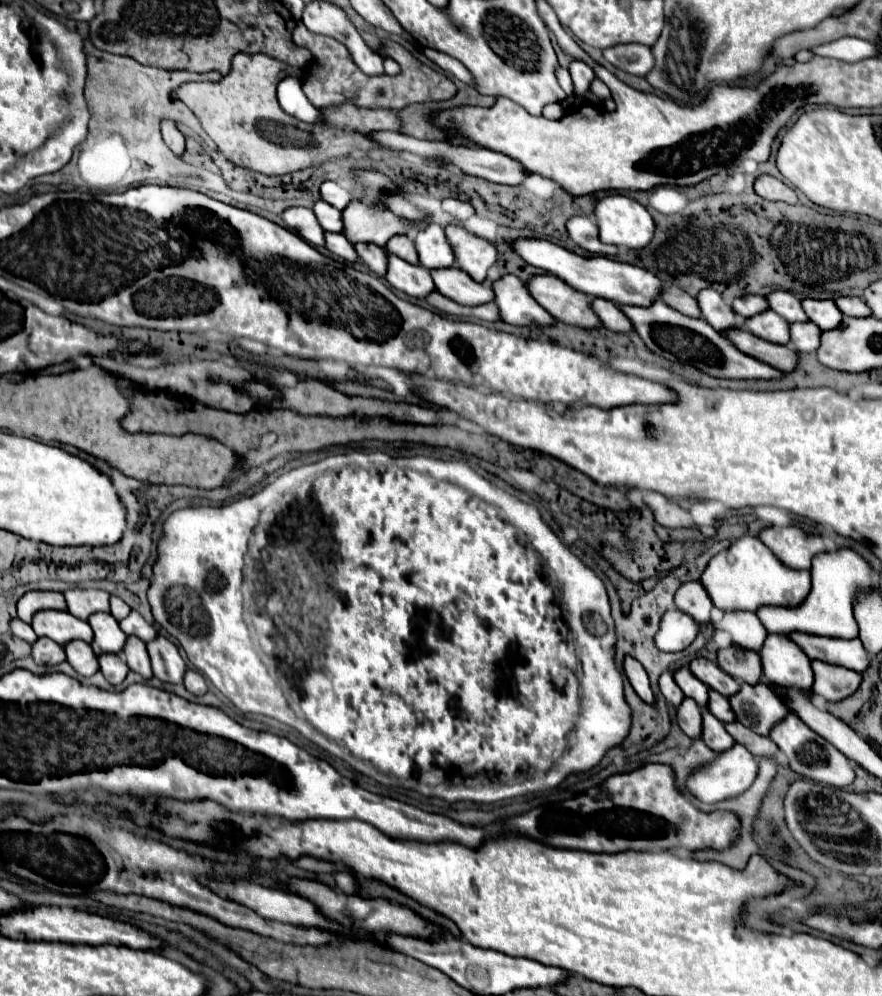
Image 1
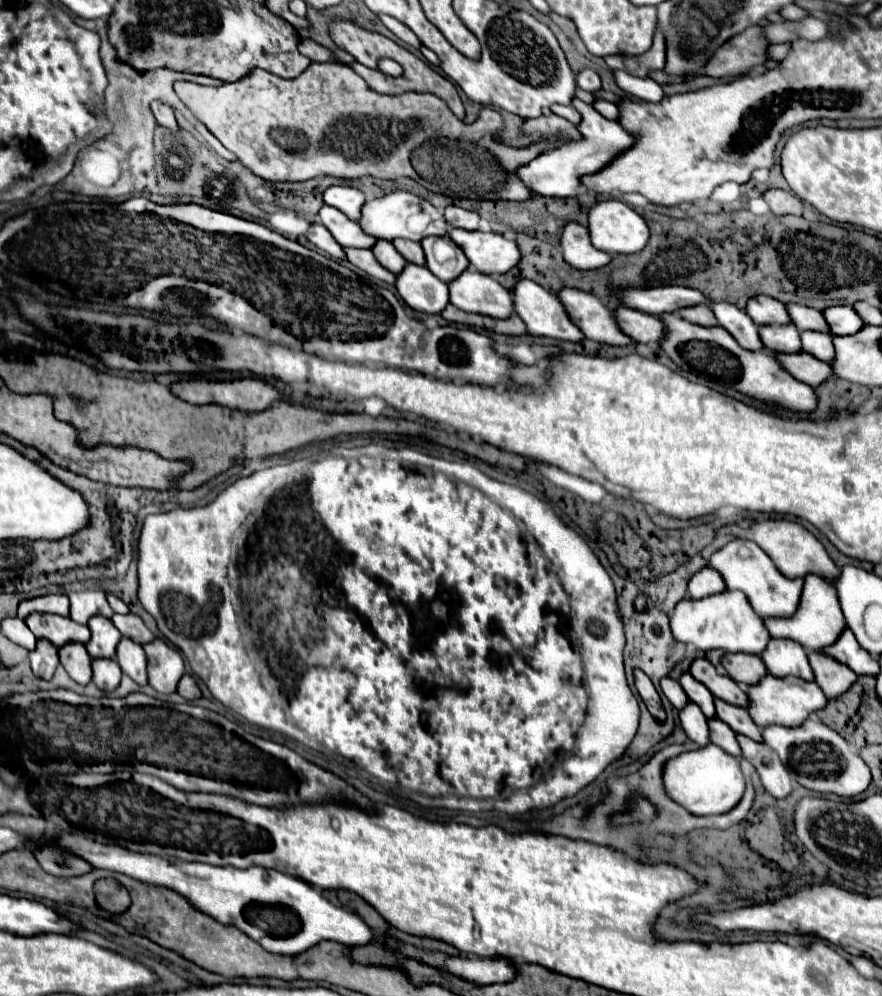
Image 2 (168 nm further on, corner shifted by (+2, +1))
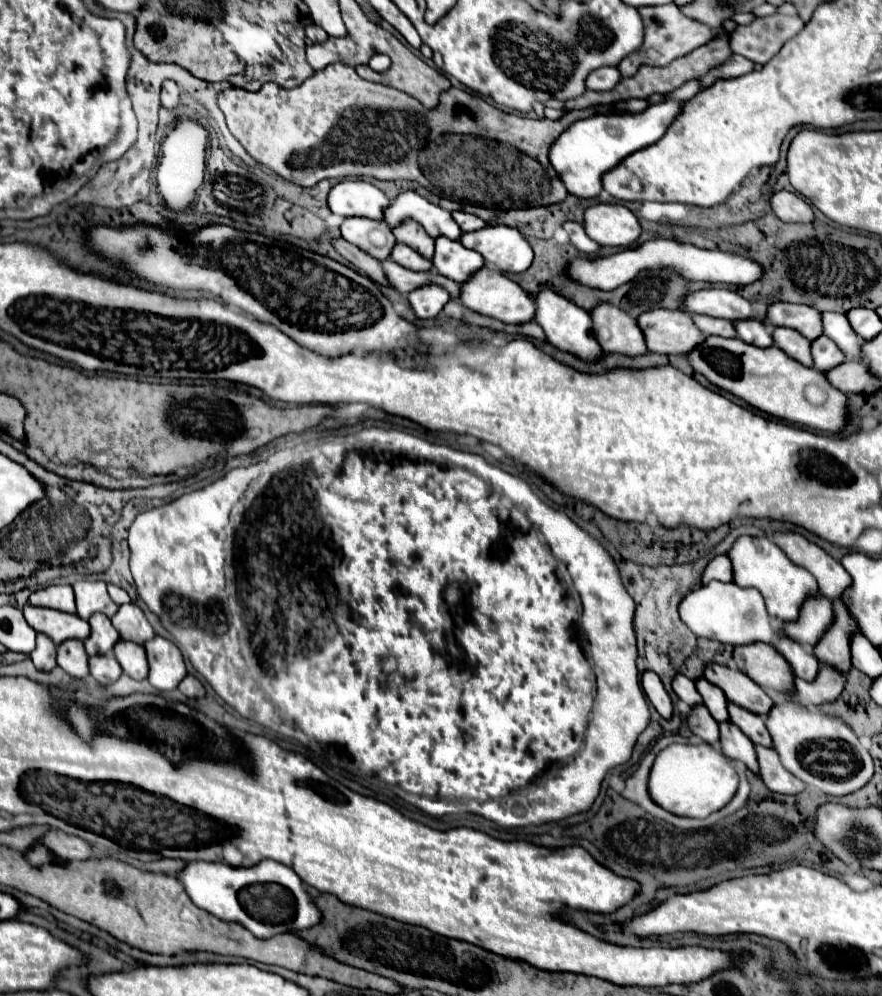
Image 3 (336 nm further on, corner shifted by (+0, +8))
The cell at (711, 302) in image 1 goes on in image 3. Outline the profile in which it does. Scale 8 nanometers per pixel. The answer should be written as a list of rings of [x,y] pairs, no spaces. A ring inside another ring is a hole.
[[[737,321],[735,323],[735,331],[737,331],[737,337],[743,339],[745,343],[751,343],[755,347],[771,347],[773,345],[773,339],[767,331],[767,327],[761,323],[761,321]]]

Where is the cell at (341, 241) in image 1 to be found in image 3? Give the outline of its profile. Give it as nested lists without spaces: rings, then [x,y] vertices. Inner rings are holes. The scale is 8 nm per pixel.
[[[385,259],[381,261],[383,265],[383,271],[387,273],[389,281],[393,283],[393,287],[399,291],[399,293],[411,293],[415,291],[415,287],[421,287],[423,283],[439,283],[439,287],[447,287],[449,295],[453,301],[459,301],[459,295],[461,295],[461,285],[435,273],[435,271],[423,271],[423,273],[417,273],[417,271],[409,271],[401,265],[397,265],[395,261],[391,259]]]

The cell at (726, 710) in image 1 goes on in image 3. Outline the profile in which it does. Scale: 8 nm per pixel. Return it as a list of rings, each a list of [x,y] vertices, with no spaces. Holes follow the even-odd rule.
[[[729,703],[729,715],[731,715],[731,723],[735,723],[753,743],[771,747],[771,735],[763,723],[763,717],[753,715],[751,711],[743,711],[743,707],[735,703]]]

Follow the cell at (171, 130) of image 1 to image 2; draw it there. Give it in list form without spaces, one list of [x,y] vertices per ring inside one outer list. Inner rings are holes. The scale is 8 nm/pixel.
[[[153,102],[153,104],[151,104],[151,110],[153,110],[153,116],[155,116],[155,120],[157,120],[159,126],[169,128],[171,132],[177,132],[177,130],[179,130],[171,106],[167,106],[167,104],[163,104],[163,102]]]

